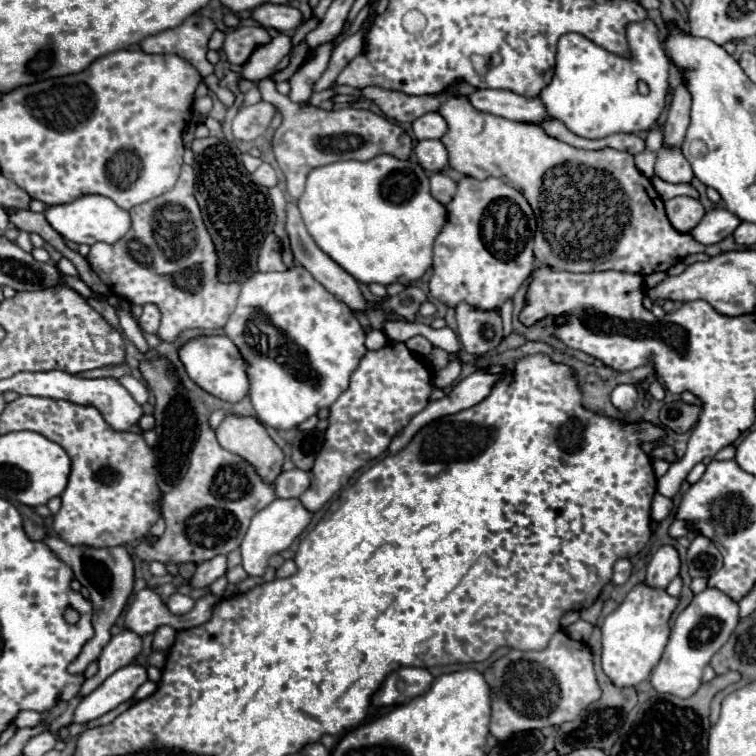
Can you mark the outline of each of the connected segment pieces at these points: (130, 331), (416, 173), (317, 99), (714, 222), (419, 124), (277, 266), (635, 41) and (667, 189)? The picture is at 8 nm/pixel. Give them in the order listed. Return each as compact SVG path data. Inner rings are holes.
M118 308L118 316L120 316L120 326L124 328L126 338L128 338L142 354L146 354L146 352L148 352L148 344L146 344L146 340L144 340L144 336L142 336L140 326L138 326L136 320L130 316L130 310Z
M388 154L368 162L342 160L314 168L308 174L304 194L298 198L298 208L314 242L362 284L400 282L406 286L420 280L432 266L432 246L446 224L446 208L432 198L426 172L412 160L398 160Z
M331 88L322 92L314 92L310 97L308 103L313 106L324 108L325 110L332 110L334 102L332 98L336 95L335 91Z
M716 206L714 210L706 212L706 216L702 218L702 222L690 232L700 244L710 246L716 242L722 242L724 238L732 236L732 232L742 224L742 220L738 216L732 216L732 212L728 212L722 206Z
M428 112L428 114L420 116L418 120L414 120L412 128L414 128L414 134L416 134L418 140L442 138L448 132L446 120L440 114L436 114L436 112Z
M274 234L266 236L266 242L260 248L258 256L258 268L262 272L272 272L272 270L286 270L282 256L280 256L280 242Z
M654 22L628 24L626 34L628 56L612 54L574 32L558 40L554 78L540 92L550 118L560 120L570 132L582 138L604 138L616 132L638 134L652 128L666 106L670 62L664 56ZM638 80L648 84L650 92L646 96L638 92Z
M652 176L650 180L652 180L652 186L656 188L656 192L658 192L664 200L670 200L670 198L680 196L680 194L686 194L686 196L698 198L698 192L696 192L690 184L670 184L670 182L660 180L658 176Z

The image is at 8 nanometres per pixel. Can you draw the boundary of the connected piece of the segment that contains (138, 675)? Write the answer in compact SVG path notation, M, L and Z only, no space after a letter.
M130 664L120 668L78 704L78 708L74 710L74 724L88 724L114 710L118 704L130 700L138 686L146 680L148 678L144 666Z

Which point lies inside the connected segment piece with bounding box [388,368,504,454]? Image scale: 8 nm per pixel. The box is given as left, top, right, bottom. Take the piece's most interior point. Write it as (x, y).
(472, 390)

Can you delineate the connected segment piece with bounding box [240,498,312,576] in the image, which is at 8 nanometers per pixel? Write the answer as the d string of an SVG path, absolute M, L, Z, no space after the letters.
M276 498L272 504L268 504L264 510L260 510L252 522L250 528L242 540L242 566L250 576L262 576L266 566L268 566L268 558L272 554L278 554L282 550L286 550L310 524L312 520L312 512L308 512L308 508L304 508L304 504L298 498L292 500L280 500Z

